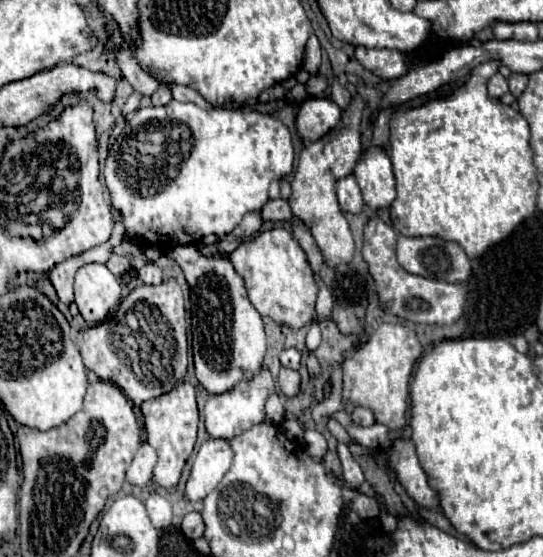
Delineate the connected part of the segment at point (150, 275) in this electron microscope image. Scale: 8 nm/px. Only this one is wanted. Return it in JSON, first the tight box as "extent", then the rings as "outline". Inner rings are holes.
{"extent":[139,263,163,285],"outline":[[[145,263],[139,269],[139,279],[143,283],[147,283],[147,285],[159,285],[163,281],[163,273],[161,273],[161,269],[155,263]]]}

